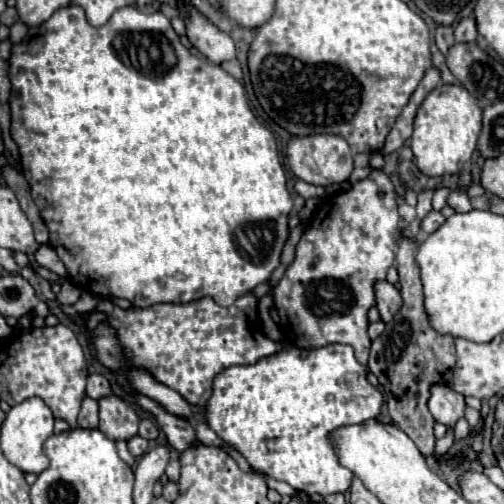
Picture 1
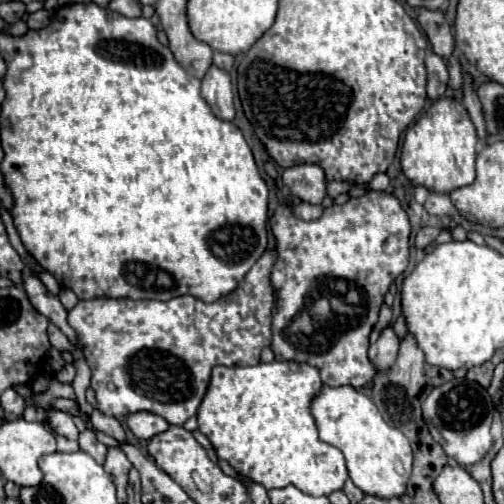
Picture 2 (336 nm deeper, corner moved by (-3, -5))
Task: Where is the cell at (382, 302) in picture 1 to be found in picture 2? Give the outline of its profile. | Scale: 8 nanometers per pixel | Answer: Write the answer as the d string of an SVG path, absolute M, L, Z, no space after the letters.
M389 325L387 329L381 331L377 343L369 347L369 359L375 363L375 367L379 371L385 371L393 365L397 351L399 351L399 337L393 331L393 327Z

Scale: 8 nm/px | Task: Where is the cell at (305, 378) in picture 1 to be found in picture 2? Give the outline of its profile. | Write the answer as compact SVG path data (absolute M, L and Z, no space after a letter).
M271 361L253 367L223 367L217 365L211 373L209 389L199 405L199 431L211 441L219 459L225 459L235 471L247 475L265 489L295 485L299 491L319 497L343 489L349 473L345 457L339 449L319 441L317 425L311 415L311 401L321 391L323 381L319 369L297 361Z

